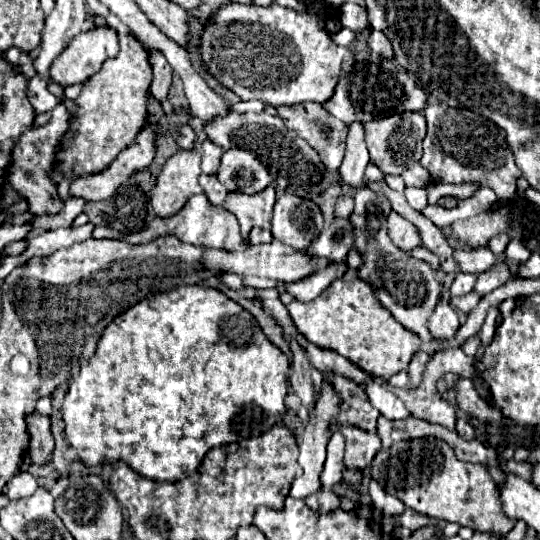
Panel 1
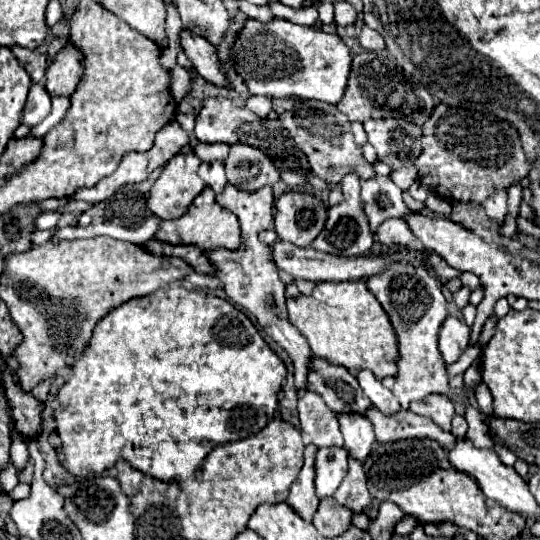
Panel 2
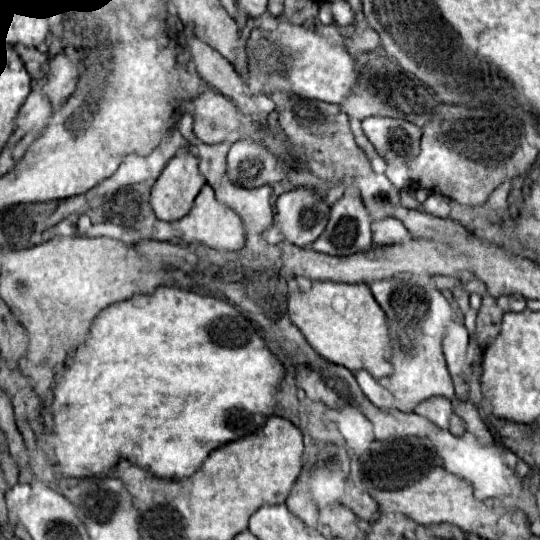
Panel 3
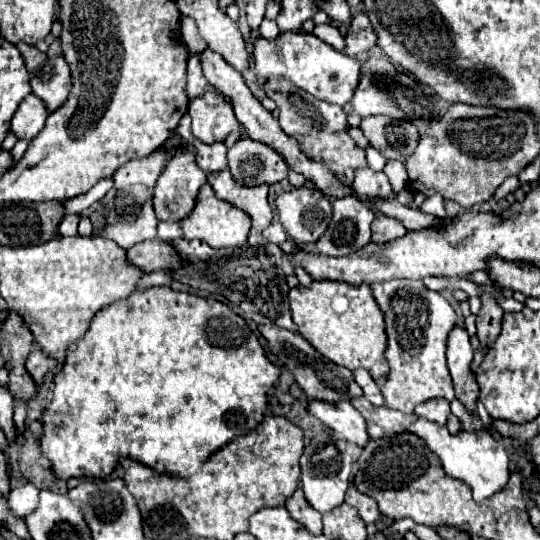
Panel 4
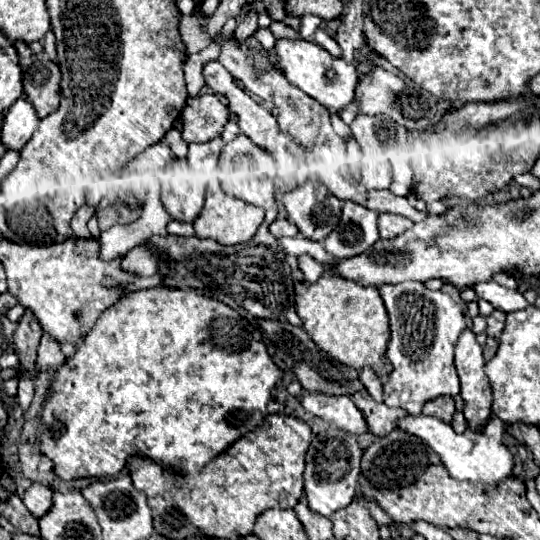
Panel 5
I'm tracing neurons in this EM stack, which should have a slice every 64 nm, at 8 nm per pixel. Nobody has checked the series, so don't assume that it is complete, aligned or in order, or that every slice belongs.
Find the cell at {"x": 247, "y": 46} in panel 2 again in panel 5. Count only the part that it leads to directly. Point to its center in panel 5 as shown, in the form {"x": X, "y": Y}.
{"x": 331, "y": 81}

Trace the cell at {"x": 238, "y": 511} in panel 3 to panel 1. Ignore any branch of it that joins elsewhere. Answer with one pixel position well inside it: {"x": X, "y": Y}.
{"x": 209, "y": 506}

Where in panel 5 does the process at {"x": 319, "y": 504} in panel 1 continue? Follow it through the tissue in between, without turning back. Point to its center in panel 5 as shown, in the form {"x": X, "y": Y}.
{"x": 353, "y": 524}

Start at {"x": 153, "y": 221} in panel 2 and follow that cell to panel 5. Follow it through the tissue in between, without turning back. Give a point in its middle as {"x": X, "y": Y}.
{"x": 178, "y": 228}

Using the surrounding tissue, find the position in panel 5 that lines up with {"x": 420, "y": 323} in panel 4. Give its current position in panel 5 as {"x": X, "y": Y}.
{"x": 427, "y": 322}

